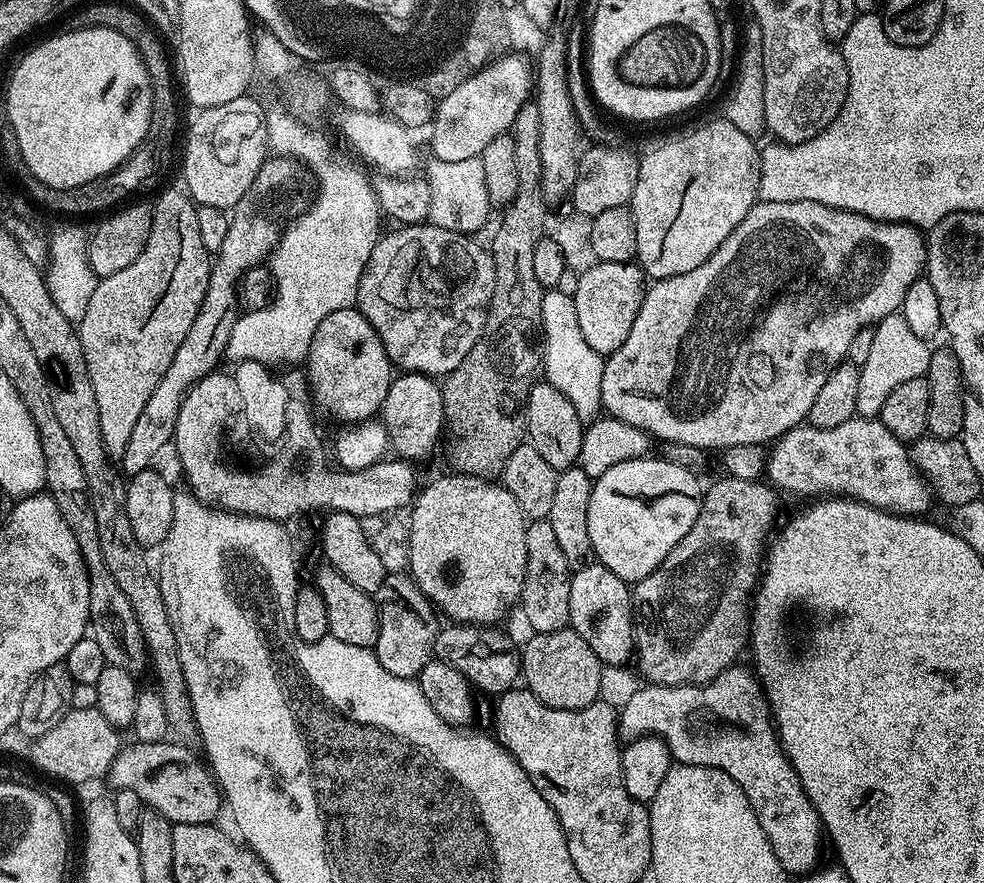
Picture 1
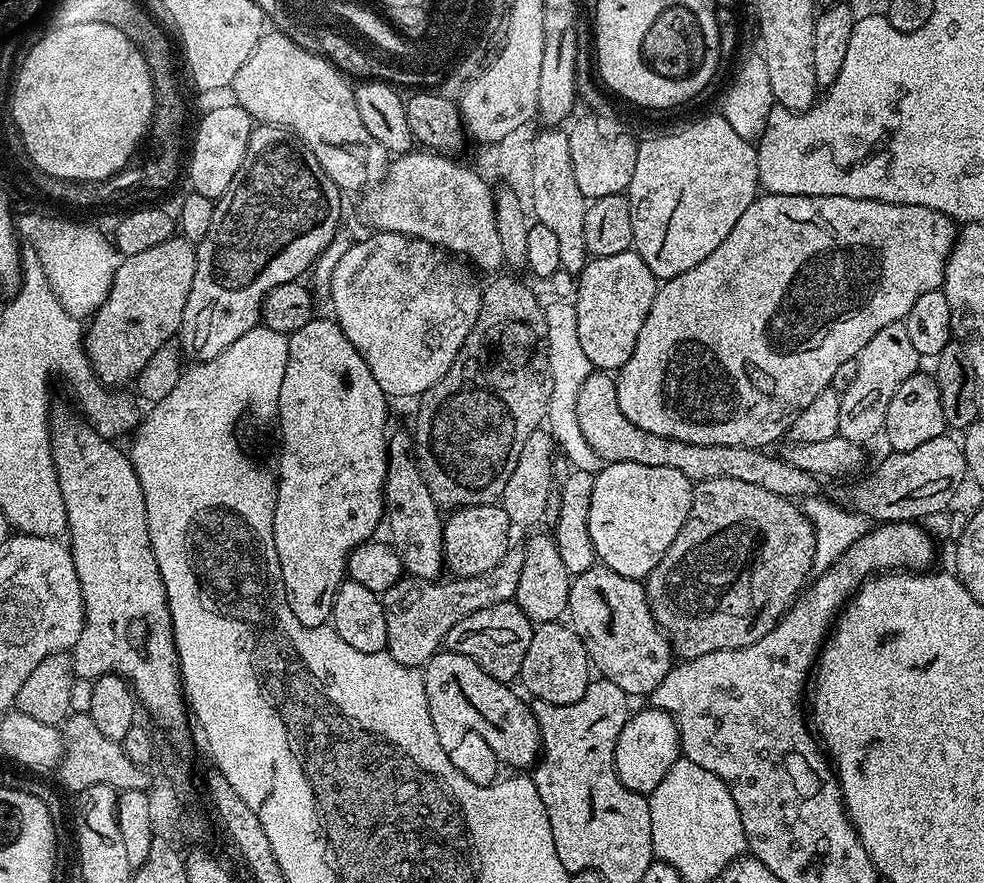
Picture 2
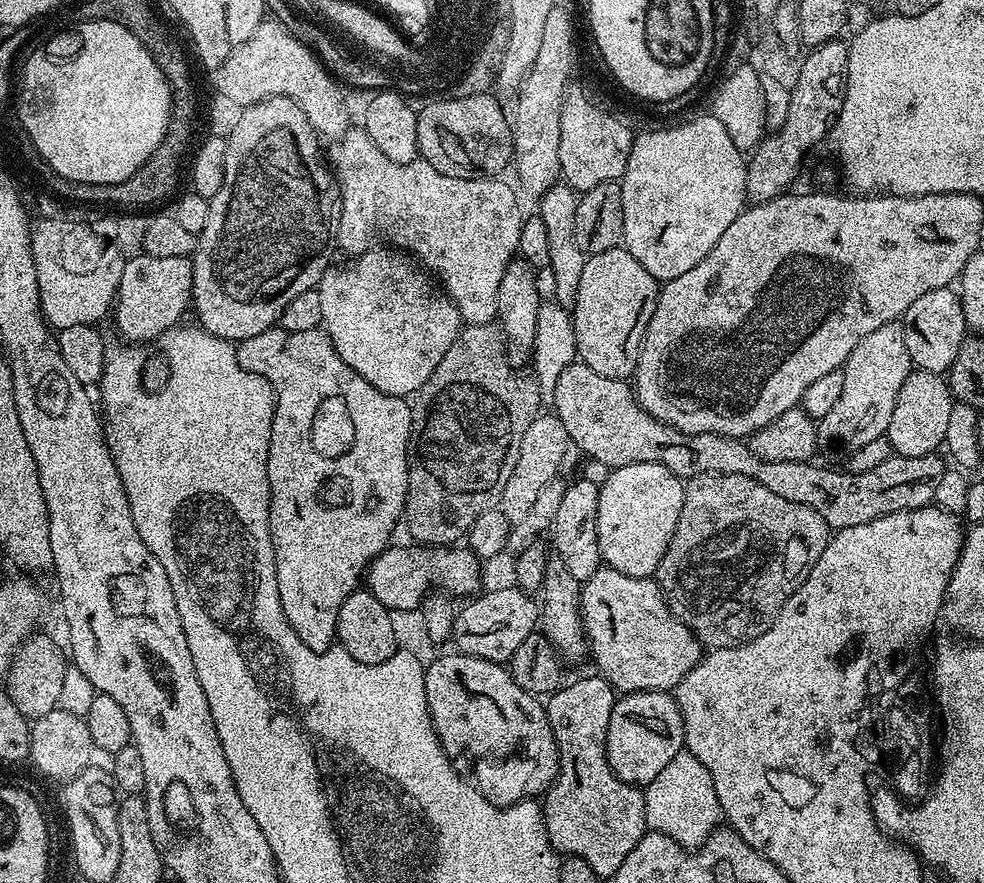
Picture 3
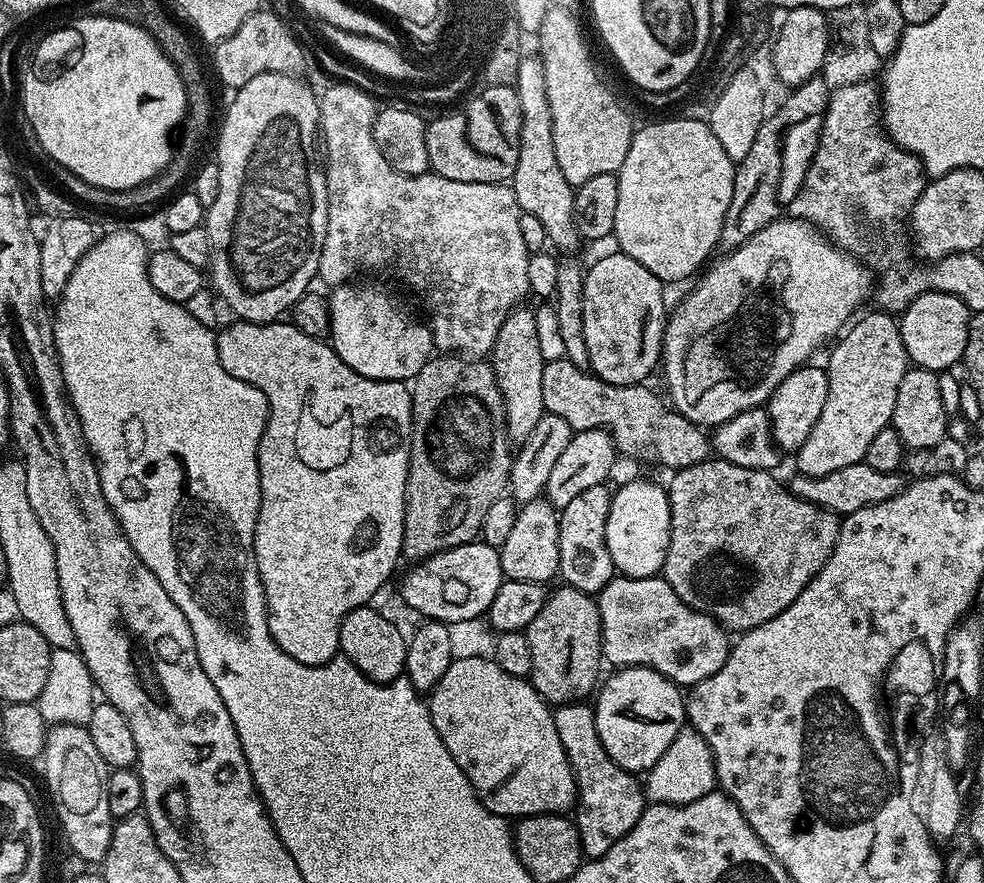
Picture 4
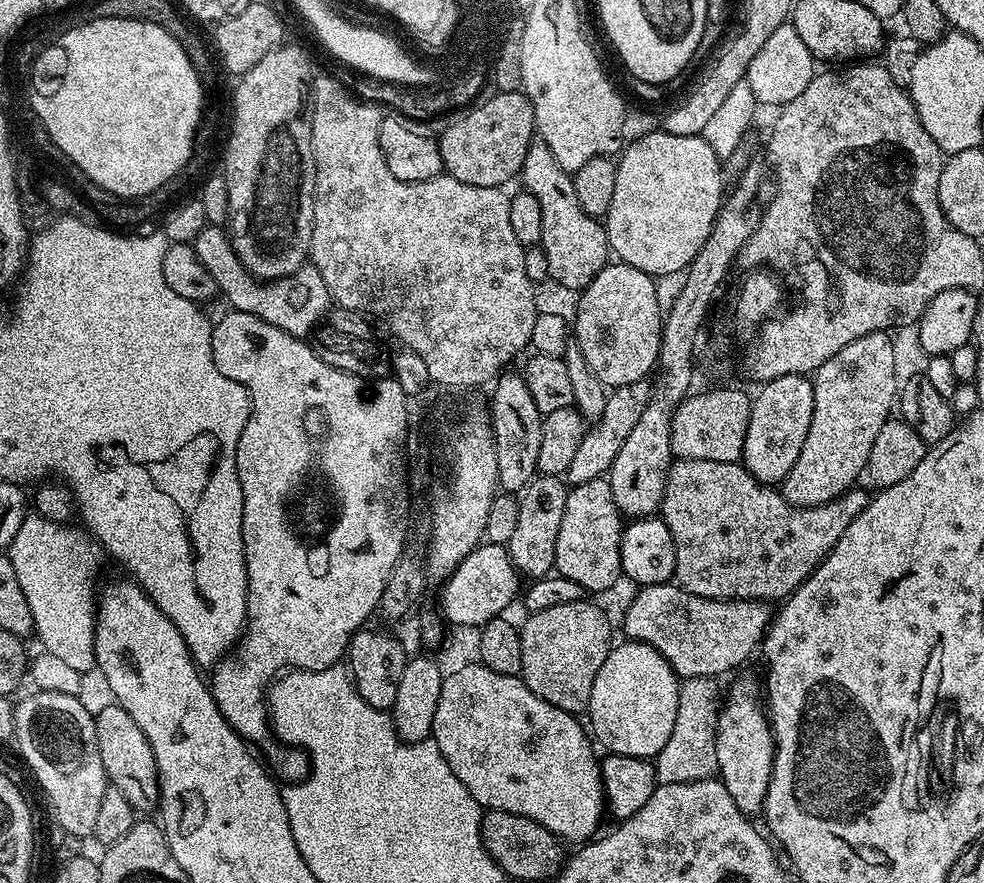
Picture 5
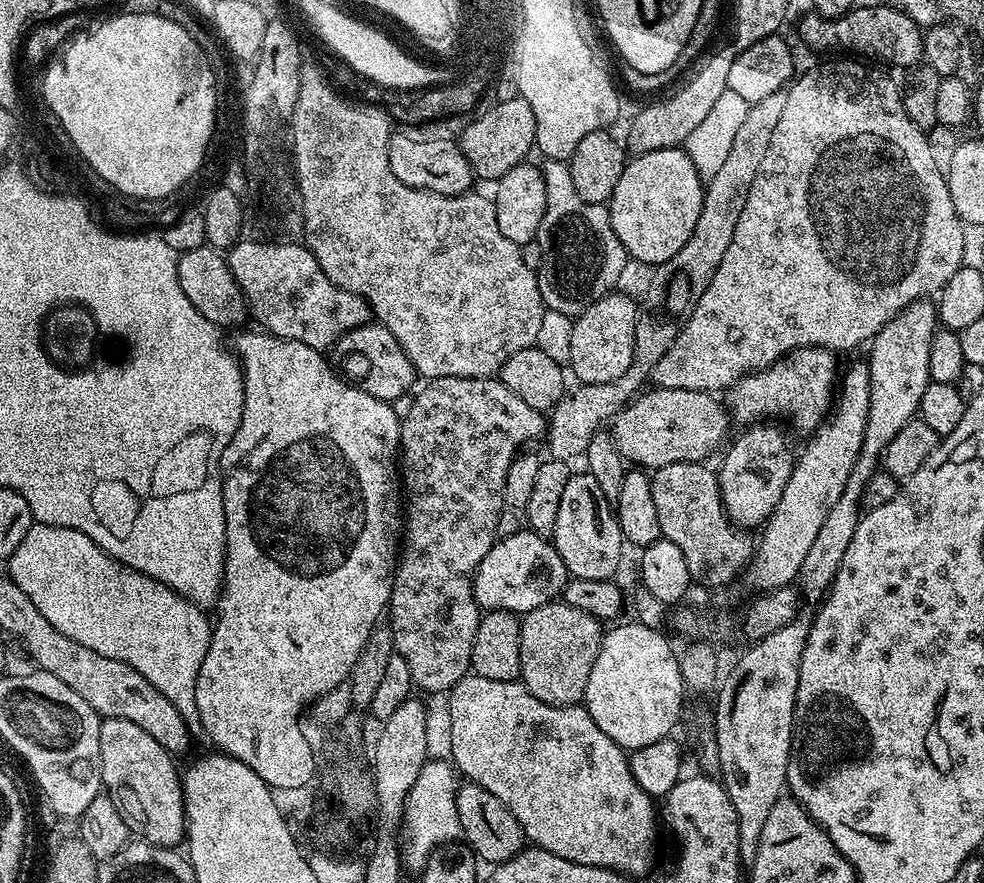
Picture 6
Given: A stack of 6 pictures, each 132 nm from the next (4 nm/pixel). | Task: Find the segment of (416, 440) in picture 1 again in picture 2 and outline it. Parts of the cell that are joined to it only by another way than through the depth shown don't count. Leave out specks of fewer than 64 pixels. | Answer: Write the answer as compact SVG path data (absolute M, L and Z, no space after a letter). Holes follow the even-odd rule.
M396 429L388 439L387 482L384 497L390 497L392 528L396 545L392 547L399 556L401 567L413 579L439 579L444 570L444 528L439 505L433 500L429 487L421 476L420 467L414 455L411 433Z

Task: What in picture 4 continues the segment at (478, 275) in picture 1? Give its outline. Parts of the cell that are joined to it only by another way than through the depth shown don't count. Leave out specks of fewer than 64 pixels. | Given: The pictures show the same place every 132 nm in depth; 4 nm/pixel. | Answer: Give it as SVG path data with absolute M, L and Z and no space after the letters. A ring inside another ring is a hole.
M360 283L337 284L327 297L332 348L346 366L366 378L411 381L434 355L432 329L423 319L415 320L407 306L382 285Z

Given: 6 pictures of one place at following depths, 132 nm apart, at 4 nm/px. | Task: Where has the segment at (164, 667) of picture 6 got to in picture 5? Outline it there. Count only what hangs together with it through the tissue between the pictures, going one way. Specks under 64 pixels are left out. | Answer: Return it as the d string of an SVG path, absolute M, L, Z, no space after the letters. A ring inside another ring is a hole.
M39 514L25 515L18 534L14 534L12 543L6 551L10 562L14 562L14 574L18 578L18 586L22 586L22 594L26 594L26 603L30 606L32 626L35 639L40 639L39 647L45 652L59 657L71 669L88 674L96 668L94 654L94 638L96 637L96 552L93 541L68 540L68 532L64 526L54 526L53 521Z

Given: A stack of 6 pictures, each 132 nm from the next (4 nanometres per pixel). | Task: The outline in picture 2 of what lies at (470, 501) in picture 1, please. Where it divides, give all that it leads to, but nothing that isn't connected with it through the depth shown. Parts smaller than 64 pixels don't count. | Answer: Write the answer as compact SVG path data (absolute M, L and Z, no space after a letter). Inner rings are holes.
M499 503L479 504L469 508L458 508L443 521L444 528L444 564L453 577L481 576L494 566L508 552L510 541L508 516Z

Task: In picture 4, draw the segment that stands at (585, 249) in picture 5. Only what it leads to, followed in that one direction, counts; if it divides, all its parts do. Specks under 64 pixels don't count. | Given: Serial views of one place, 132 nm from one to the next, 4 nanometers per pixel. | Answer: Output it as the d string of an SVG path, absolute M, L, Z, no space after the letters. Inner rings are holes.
M525 55L518 66L518 78L514 85L518 94L518 106L522 106L522 130L518 166L510 181L512 193L521 212L534 214L548 235L548 244L553 249L561 248L564 254L572 254L582 244L574 222L574 185L566 182L558 158L554 154L554 126L550 118L550 102L546 98L544 62L539 55Z

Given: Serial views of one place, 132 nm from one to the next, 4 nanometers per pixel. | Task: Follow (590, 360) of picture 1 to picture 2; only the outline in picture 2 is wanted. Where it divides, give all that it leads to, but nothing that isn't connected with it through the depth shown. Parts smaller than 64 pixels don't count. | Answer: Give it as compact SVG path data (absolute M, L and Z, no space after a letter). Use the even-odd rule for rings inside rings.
M573 301L551 303L543 308L546 322L546 338L548 344L548 369L552 379L550 402L548 403L547 427L557 449L577 472L597 473L602 461L594 450L590 450L590 442L586 442L586 434L582 434L582 426L578 426L578 390L586 382L586 378L594 371L590 358L582 351L582 342L578 339L578 314Z

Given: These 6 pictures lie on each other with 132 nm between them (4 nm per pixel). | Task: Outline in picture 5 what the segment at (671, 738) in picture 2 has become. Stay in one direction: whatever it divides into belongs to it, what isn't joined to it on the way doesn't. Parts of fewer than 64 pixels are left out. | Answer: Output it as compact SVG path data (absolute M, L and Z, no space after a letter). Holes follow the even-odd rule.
M630 639L623 643L611 649L598 670L586 716L592 719L595 739L600 739L611 755L655 758L666 746L674 718L678 718L680 680L654 646Z

